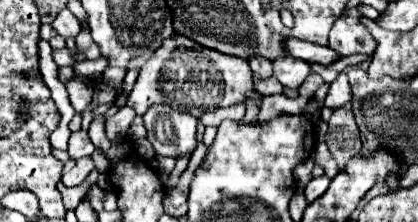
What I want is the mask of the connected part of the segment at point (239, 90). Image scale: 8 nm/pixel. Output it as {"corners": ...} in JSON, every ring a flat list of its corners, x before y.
{"corners":[[177,34,167,38,167,42,163,42,163,46,159,46,159,50,155,50,155,54,141,68,127,106,131,106,137,114,145,114,155,102,167,102,169,106,175,106,175,110,201,118,209,110,243,102,247,96,259,100,251,78,253,76,247,60,219,54,217,50,207,50,205,46,195,46,191,38]]}

